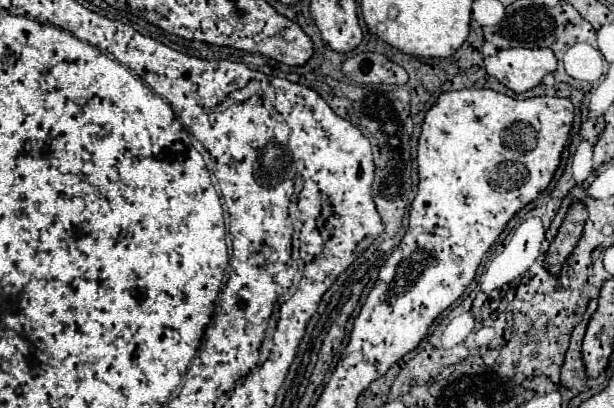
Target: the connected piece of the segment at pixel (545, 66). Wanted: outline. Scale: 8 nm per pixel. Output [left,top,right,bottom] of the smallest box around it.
[485,49,557,93]

